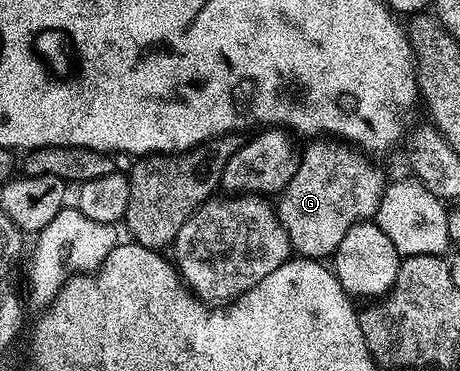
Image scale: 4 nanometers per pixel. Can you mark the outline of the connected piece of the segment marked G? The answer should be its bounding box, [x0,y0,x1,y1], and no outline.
[277,138,385,258]

